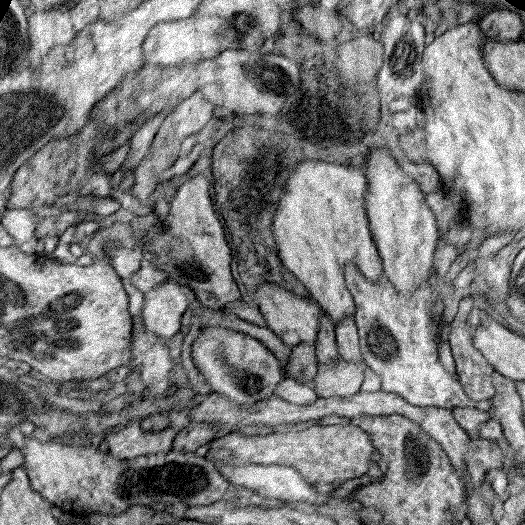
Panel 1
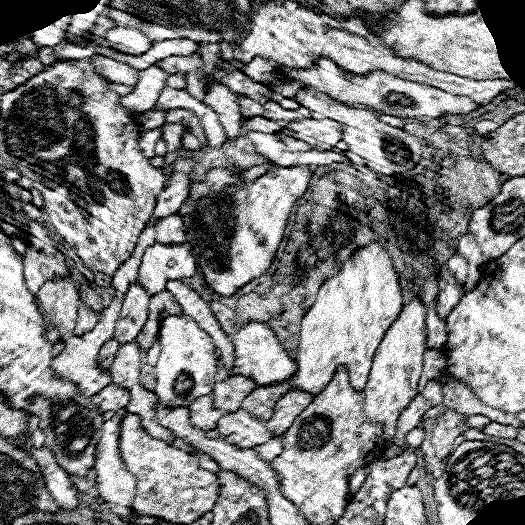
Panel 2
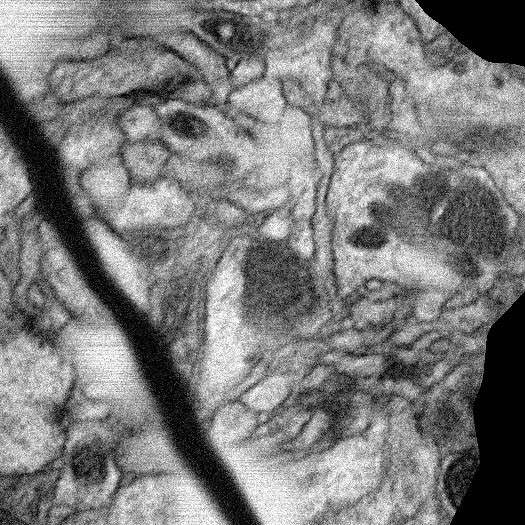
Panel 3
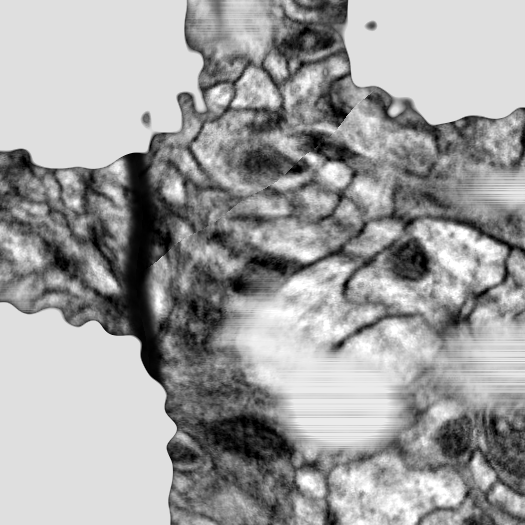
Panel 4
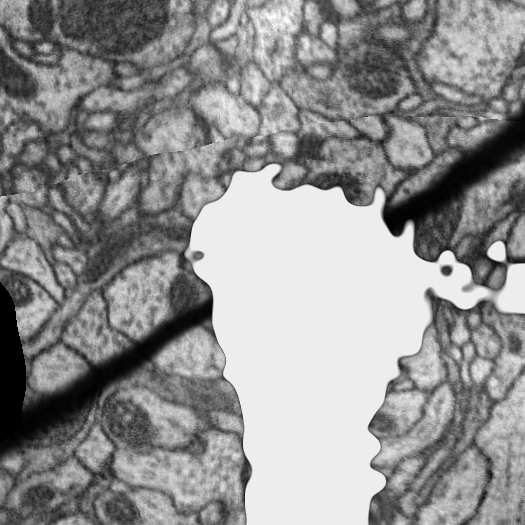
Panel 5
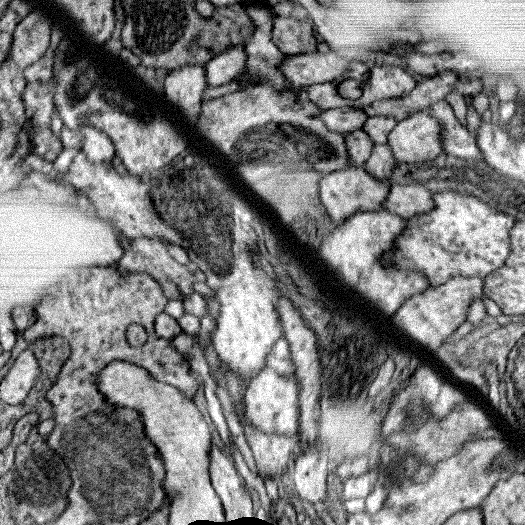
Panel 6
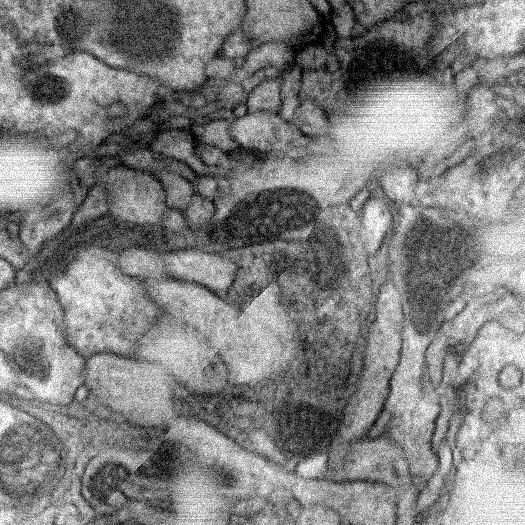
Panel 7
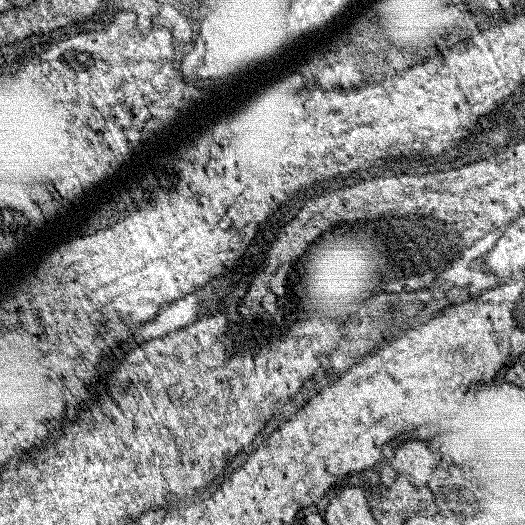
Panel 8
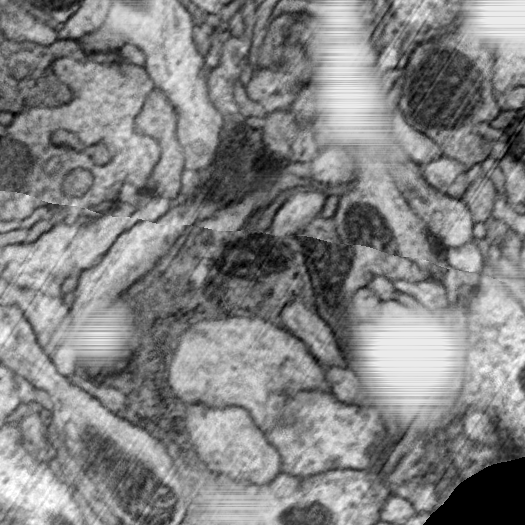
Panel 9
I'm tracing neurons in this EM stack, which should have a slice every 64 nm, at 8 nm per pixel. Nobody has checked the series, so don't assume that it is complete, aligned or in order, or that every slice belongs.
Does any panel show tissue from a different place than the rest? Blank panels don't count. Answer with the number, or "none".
8

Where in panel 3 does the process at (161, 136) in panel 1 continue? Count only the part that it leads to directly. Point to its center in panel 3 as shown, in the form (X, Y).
(233, 424)

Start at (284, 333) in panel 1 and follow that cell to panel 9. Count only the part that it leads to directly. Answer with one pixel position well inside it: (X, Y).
(304, 323)

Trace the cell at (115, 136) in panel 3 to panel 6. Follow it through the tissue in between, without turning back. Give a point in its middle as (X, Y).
(418, 138)

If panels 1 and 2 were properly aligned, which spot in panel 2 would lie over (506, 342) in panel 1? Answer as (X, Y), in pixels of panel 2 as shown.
(413, 514)

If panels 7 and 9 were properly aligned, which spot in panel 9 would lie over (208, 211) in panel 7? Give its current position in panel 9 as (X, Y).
(356, 296)

